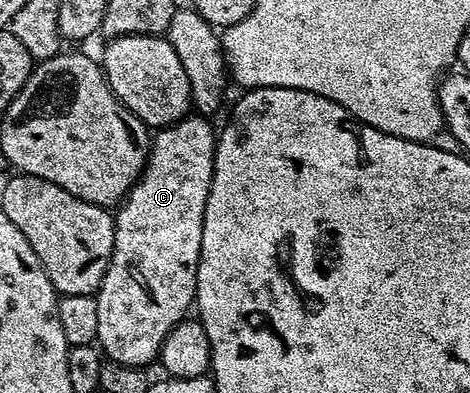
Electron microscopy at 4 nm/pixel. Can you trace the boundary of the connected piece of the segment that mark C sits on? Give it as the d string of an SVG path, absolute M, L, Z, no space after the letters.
M191 113L180 122L161 128L153 136L146 166L114 215L112 261L96 292L96 343L111 363L149 368L149 363L161 356L164 337L187 318L186 310L195 306L204 209L214 176L216 131L209 122L209 118Z

